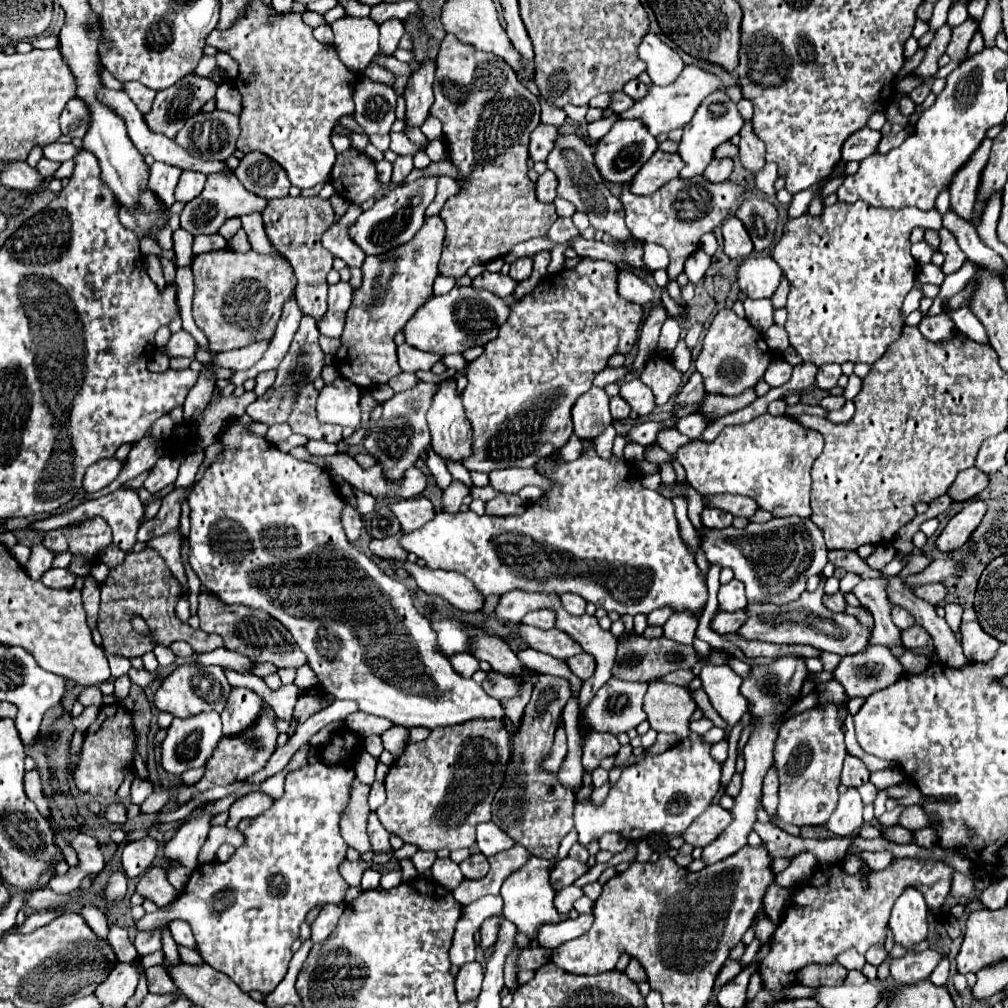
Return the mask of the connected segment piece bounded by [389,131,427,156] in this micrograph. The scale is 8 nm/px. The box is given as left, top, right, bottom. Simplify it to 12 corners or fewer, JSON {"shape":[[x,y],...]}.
{"shape":[[390,132],[389,148],[397,155],[414,156],[426,146],[412,143],[401,132]]}

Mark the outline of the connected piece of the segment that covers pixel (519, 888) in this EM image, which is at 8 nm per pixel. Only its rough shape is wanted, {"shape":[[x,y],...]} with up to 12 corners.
{"shape":[[529,856],[501,888],[503,914],[531,940],[561,922],[553,860]]}

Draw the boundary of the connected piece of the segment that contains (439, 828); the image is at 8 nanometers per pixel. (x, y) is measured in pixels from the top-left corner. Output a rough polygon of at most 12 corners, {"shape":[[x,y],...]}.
{"shape":[[497,718],[437,728],[387,774],[383,828],[471,848],[505,780]]}

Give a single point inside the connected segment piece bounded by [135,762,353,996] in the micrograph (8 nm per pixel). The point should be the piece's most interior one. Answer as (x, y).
(245, 914)

